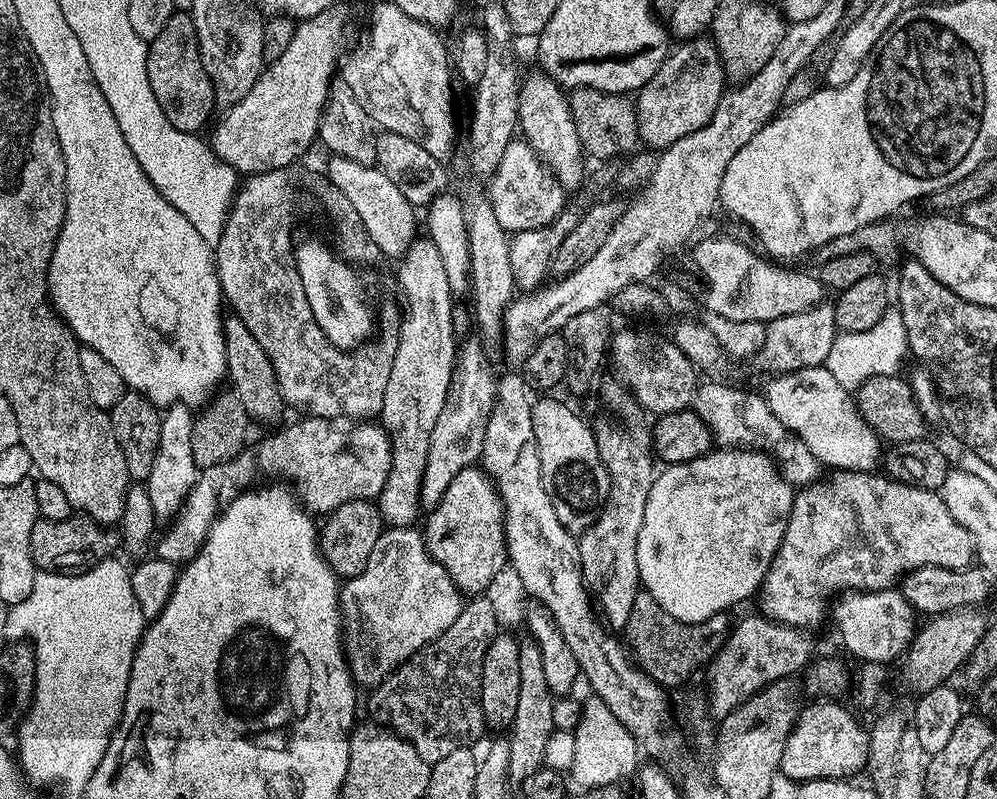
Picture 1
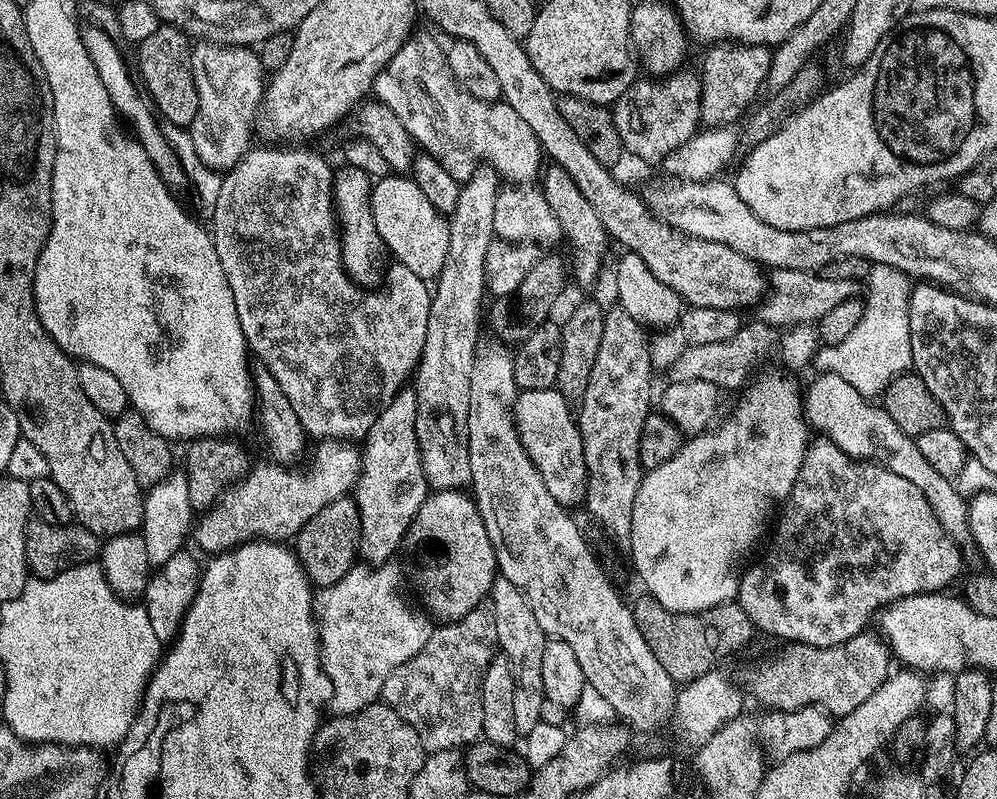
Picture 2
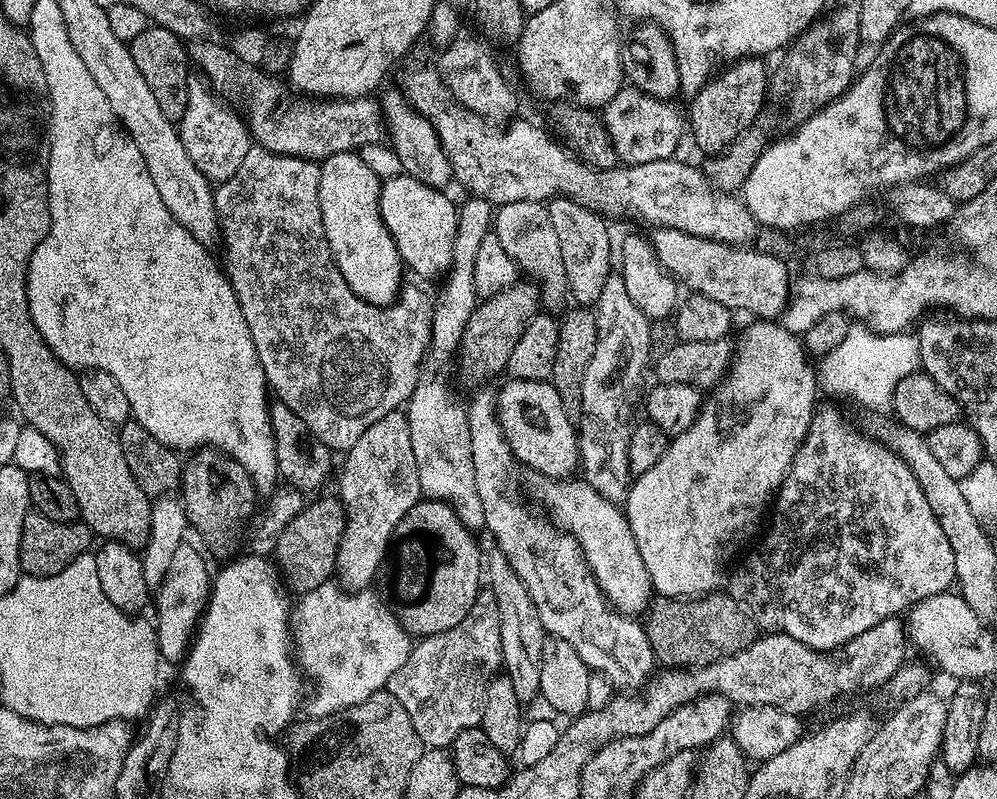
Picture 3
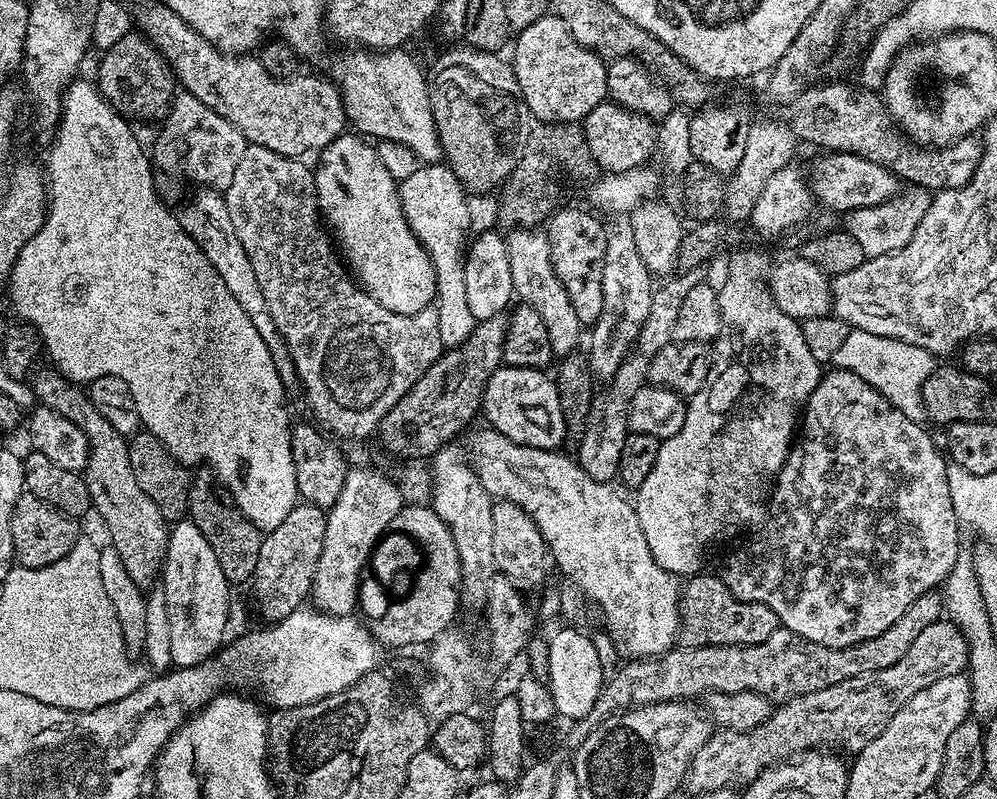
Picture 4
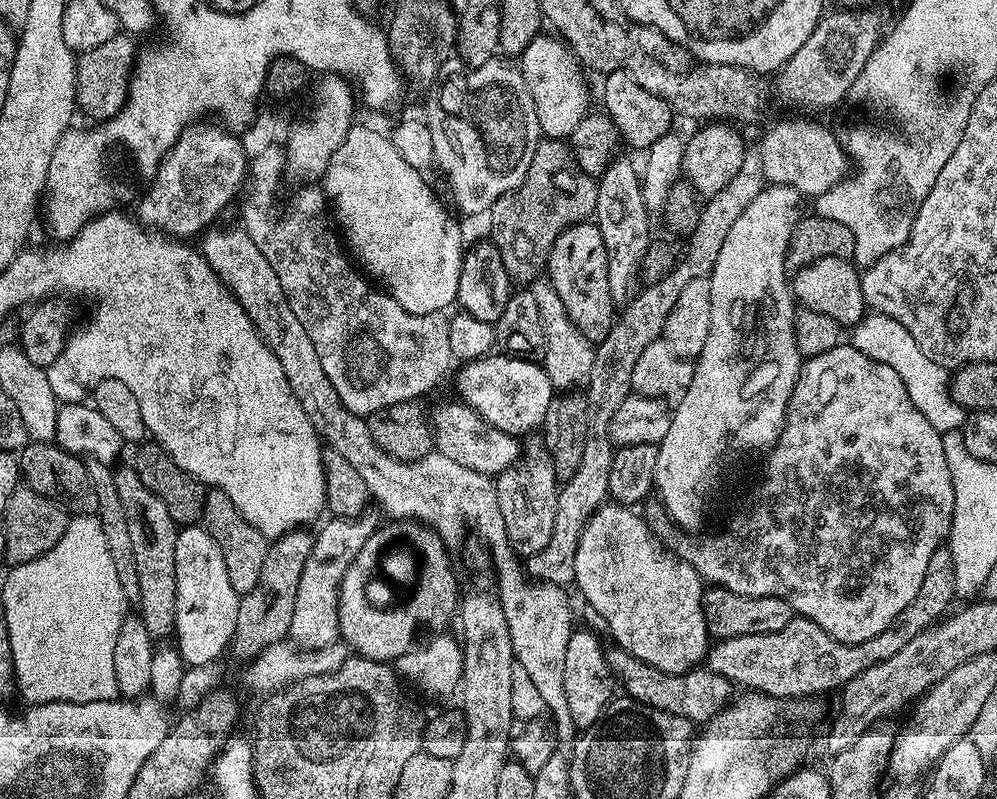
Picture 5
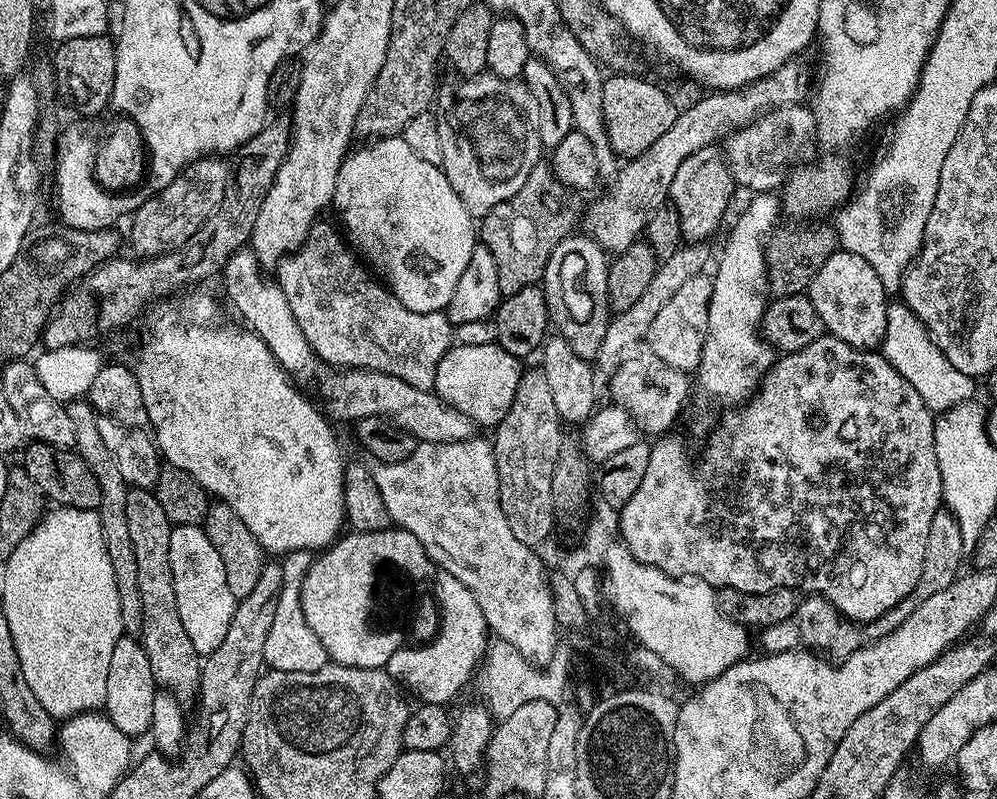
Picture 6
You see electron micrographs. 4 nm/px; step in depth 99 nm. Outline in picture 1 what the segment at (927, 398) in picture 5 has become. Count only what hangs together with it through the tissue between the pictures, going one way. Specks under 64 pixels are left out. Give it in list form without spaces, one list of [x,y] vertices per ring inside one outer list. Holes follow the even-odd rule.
[[[892,306],[869,330],[839,333],[827,354],[824,367],[843,388],[855,390],[871,377],[895,375],[908,353],[905,323],[900,310]]]

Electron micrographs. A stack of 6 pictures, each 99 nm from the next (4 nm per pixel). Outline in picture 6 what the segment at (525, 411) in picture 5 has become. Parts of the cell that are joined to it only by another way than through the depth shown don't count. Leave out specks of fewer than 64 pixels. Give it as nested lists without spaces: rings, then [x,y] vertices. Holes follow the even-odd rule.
[[[453,343],[448,352],[438,362],[434,391],[449,408],[458,410],[470,418],[473,425],[480,424],[488,430],[506,418],[506,410],[514,402],[514,394],[518,390],[518,382],[522,375],[521,361],[502,350],[499,344],[486,346],[462,346]]]

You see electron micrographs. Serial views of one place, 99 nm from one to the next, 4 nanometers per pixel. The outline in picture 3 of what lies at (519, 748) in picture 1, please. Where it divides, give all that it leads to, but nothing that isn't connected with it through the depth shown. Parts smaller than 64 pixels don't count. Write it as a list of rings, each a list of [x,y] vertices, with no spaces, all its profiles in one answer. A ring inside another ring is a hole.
[[[496,554],[492,564],[490,560],[490,590],[498,602],[500,615],[500,633],[502,634],[503,667],[510,682],[514,682],[514,694],[518,694],[521,705],[527,706],[536,696],[540,695],[539,678],[541,677],[542,650],[546,633],[538,618],[538,610],[518,574],[501,554]]]

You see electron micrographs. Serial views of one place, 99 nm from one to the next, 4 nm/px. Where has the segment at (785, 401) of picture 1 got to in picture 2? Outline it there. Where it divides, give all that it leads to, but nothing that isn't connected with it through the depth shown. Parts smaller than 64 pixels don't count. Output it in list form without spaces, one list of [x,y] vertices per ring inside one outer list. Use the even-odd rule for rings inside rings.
[[[825,372],[816,378],[817,380],[809,386],[808,393],[803,393],[802,396],[802,407],[809,425],[815,431],[817,428],[820,431],[817,433],[823,439],[833,440],[853,460],[878,463],[883,468],[889,468],[894,474],[906,478],[906,482],[914,482],[914,486],[922,490],[922,498],[930,502],[934,518],[938,518],[948,536],[964,536],[968,531],[969,501],[956,489],[953,481],[942,478],[942,474],[938,474],[934,466],[930,466],[930,462],[922,458],[915,439],[900,429],[898,422],[890,418],[883,406],[859,393],[838,374]]]

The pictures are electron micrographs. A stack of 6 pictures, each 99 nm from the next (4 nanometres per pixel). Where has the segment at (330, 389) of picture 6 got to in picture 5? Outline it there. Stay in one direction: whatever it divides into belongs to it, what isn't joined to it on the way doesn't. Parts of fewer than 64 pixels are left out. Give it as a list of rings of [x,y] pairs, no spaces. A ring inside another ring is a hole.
[[[455,403],[440,404],[430,412],[435,451],[446,454],[446,458],[450,458],[452,462],[458,462],[461,466],[491,478],[499,476],[521,459],[522,446],[517,437],[490,426],[490,422],[483,420],[469,404]]]

